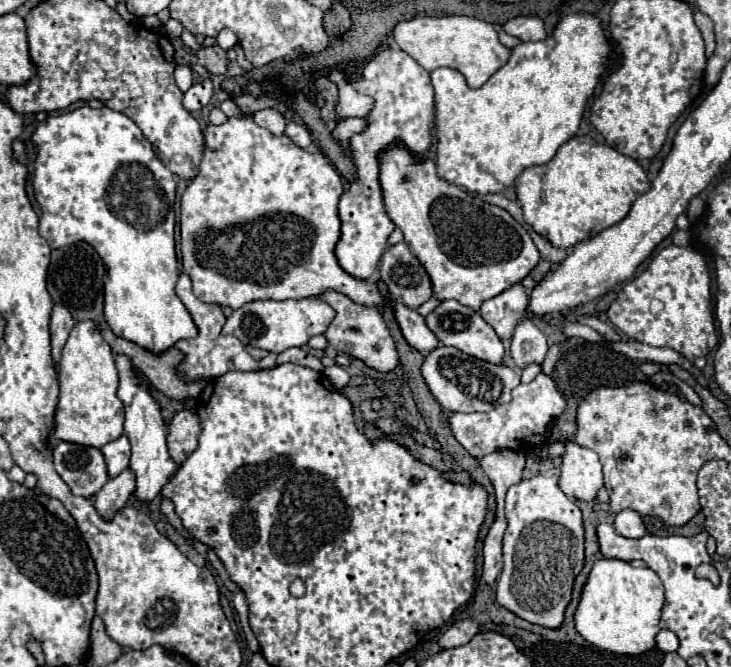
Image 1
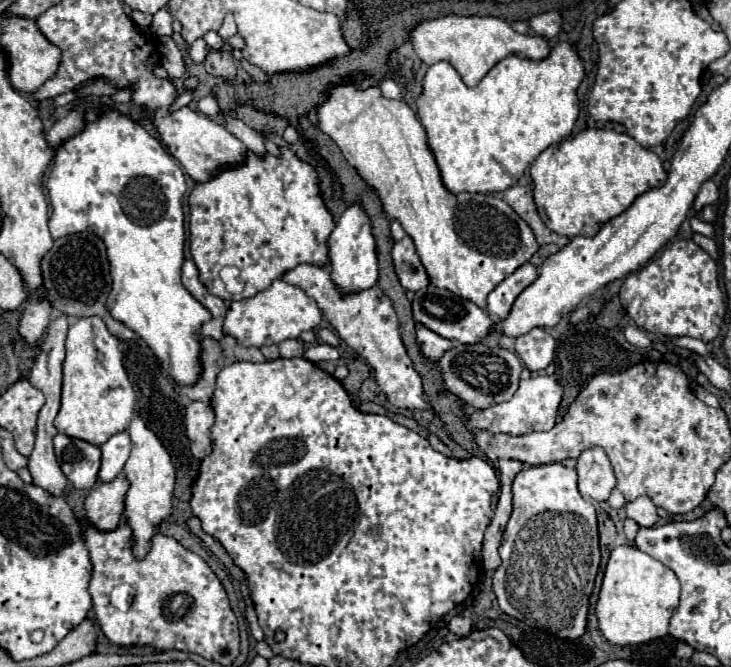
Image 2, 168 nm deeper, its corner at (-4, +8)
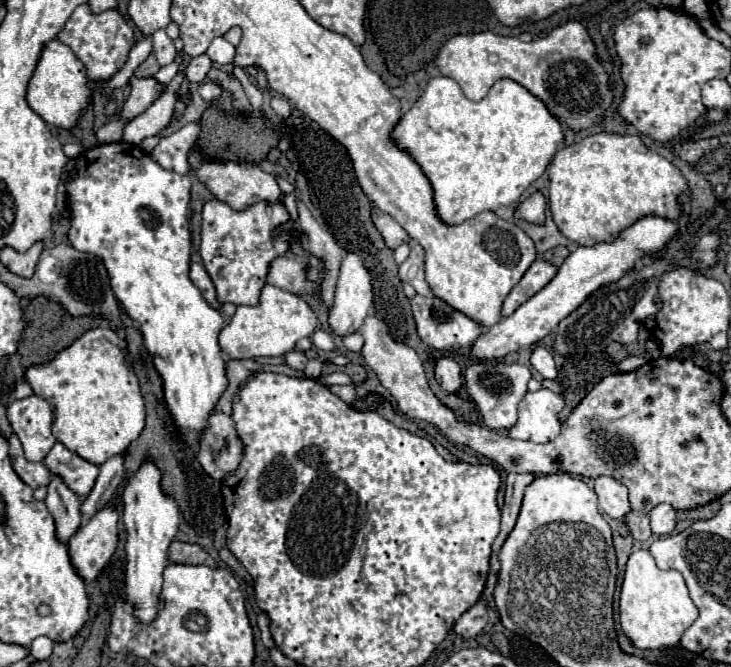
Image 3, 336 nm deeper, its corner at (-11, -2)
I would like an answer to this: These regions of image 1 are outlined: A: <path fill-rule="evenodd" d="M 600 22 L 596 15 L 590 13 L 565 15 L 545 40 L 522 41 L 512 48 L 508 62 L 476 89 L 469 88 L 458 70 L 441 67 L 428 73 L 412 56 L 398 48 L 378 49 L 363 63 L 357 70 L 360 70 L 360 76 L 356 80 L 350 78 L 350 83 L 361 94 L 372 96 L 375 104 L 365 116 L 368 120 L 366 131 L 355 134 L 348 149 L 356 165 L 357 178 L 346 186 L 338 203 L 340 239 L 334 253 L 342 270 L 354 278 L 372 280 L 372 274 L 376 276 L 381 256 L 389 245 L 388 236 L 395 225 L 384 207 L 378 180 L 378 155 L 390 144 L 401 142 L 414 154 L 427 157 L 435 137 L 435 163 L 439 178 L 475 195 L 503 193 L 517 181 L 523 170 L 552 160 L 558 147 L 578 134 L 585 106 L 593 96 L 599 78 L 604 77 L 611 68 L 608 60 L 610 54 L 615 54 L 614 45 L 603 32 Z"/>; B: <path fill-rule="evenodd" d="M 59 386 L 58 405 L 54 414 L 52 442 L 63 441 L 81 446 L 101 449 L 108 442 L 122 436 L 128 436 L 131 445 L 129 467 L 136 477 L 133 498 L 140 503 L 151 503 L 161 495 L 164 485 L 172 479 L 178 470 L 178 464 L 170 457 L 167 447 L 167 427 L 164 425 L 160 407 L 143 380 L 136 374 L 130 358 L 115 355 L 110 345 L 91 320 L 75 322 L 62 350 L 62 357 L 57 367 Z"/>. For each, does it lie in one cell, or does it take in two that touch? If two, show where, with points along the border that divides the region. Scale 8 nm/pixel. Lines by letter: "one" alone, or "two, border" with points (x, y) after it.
A: two, border (430, 73), (429, 78), (433, 88), (434, 119), (432, 128), (434, 136)
B: two, border (115, 355), (113, 358), (118, 373), (116, 394), (124, 406), (124, 432)

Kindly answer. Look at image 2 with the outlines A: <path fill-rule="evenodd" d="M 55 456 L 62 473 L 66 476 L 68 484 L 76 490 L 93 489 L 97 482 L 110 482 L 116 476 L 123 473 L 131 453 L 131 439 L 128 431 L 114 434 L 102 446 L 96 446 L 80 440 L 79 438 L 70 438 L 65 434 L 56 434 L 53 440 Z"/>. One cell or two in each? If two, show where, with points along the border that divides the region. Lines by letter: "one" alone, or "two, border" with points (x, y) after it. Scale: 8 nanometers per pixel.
A: two, border (99, 446), (101, 454), (101, 461), (97, 472), (99, 480)

